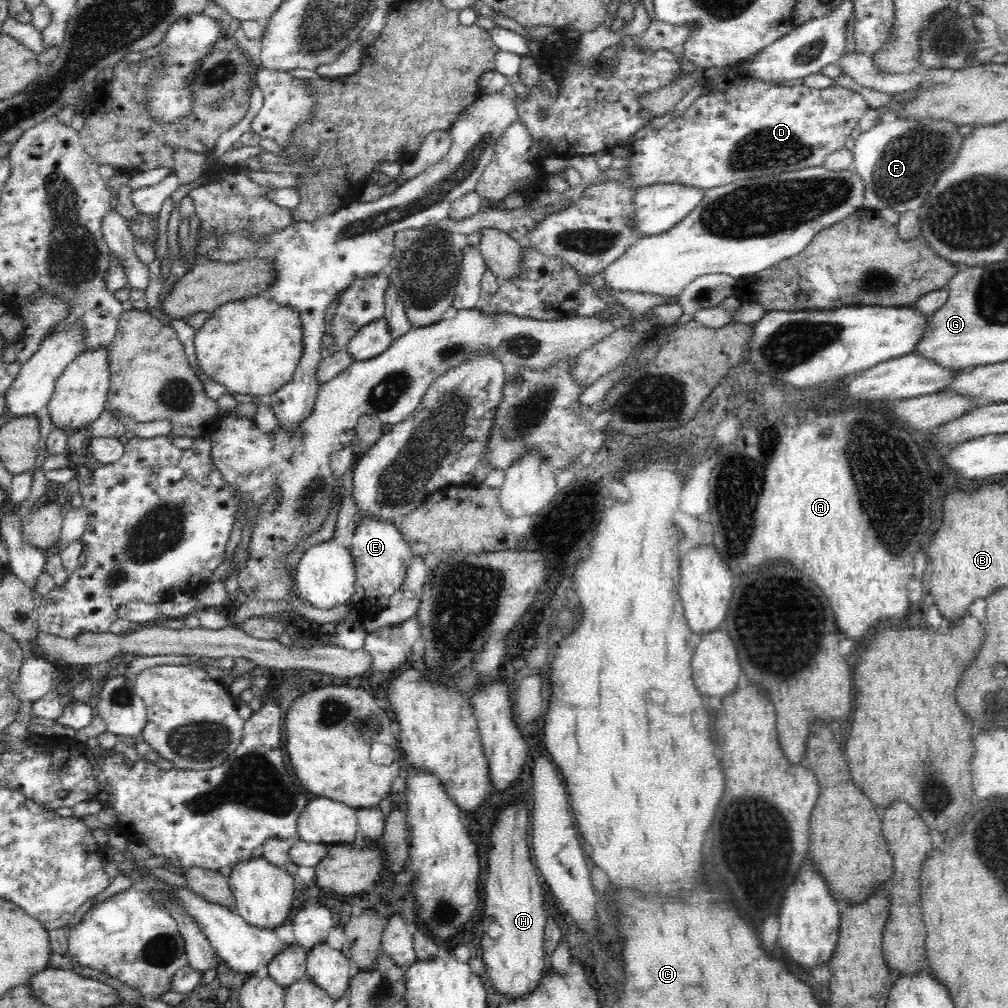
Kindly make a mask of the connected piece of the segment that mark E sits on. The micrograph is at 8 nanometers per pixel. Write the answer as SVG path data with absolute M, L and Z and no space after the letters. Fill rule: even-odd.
M377 518L358 520L348 547L354 559L356 584L362 586L368 596L363 607L358 609L361 621L366 621L384 609L390 597L402 586L413 554L397 525Z

